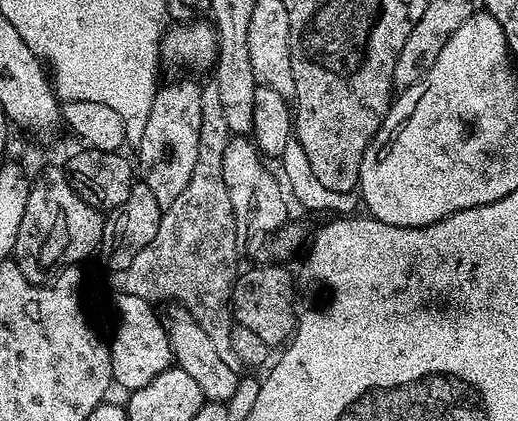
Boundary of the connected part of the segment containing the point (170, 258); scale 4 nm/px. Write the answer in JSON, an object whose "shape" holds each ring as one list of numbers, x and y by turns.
{"shape":[[213,81,202,87,200,101,200,145,196,149,196,169,192,169,192,181,172,201,172,205,164,208,160,229,152,241,140,253,136,253,132,265,124,273,126,279,125,294,135,295,141,299,157,301,163,295,166,299,178,299,182,307,187,307,189,318,198,323,208,333,211,344,228,361,233,368,239,366,240,360,233,352,231,341,232,308,230,295,234,291,234,281,240,274,238,267,238,250,240,244,236,237,236,221,232,213,232,197,228,197,228,185,224,185,224,149,228,149,231,139,228,121,224,121,224,105,220,105,220,93]]}

